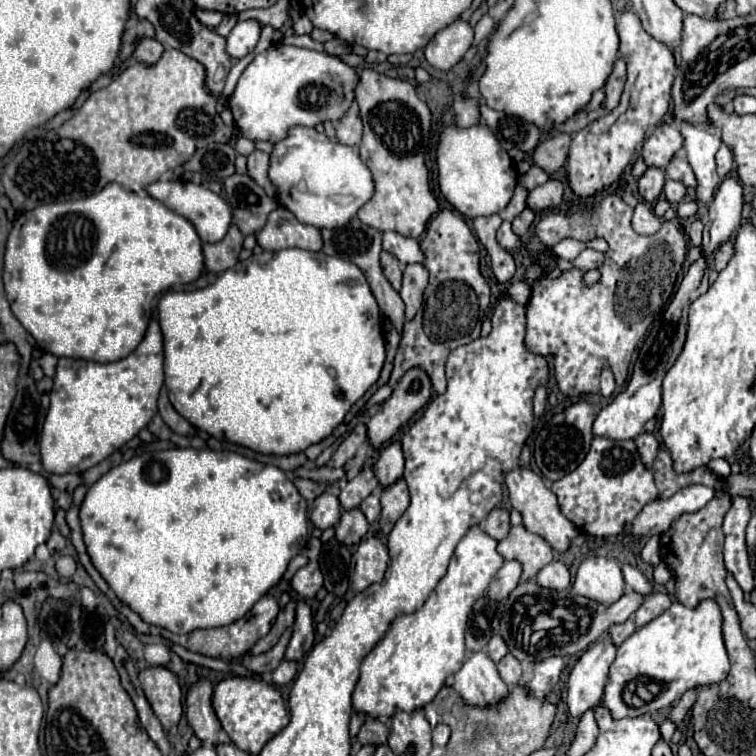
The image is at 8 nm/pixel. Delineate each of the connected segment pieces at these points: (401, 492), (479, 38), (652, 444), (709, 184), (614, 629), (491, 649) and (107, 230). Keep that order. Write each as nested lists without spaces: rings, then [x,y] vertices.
[[[398,480],[396,484],[388,486],[380,494],[382,502],[382,514],[380,514],[380,528],[384,534],[390,534],[398,518],[406,512],[406,506],[410,502],[408,498],[408,488],[404,480]]]
[[[482,17],[474,27],[474,42],[473,46],[479,46],[480,43],[487,38],[493,31],[495,22],[491,17]]]
[[[642,432],[640,436],[634,438],[634,442],[636,442],[636,446],[638,446],[638,454],[640,454],[642,464],[644,464],[646,468],[652,468],[652,462],[654,462],[654,458],[656,458],[656,454],[658,454],[658,440],[656,440],[656,436]]]
[[[682,124],[682,136],[684,136],[684,148],[688,154],[688,162],[698,178],[698,200],[710,202],[714,196],[714,190],[718,188],[718,174],[716,174],[716,152],[722,146],[720,134],[708,132],[706,126],[698,128],[692,124]]]
[[[626,620],[626,622],[622,622],[622,624],[614,624],[614,626],[610,626],[610,640],[612,640],[612,644],[614,646],[620,646],[632,632],[636,630],[636,624],[632,622],[632,620]]]
[[[496,634],[496,636],[492,636],[492,640],[488,642],[486,652],[488,652],[488,656],[490,656],[494,662],[500,662],[500,660],[508,654],[508,648],[506,648],[506,644],[502,642],[502,638]]]
[[[112,182],[94,196],[44,204],[20,214],[14,220],[6,244],[4,286],[14,316],[44,352],[58,358],[116,362],[126,358],[142,342],[150,320],[152,298],[174,284],[198,280],[202,270],[202,240],[186,218],[150,196],[140,198]]]

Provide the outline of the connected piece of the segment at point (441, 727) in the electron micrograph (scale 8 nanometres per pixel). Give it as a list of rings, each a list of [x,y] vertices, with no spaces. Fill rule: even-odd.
[[[438,724],[434,730],[432,730],[432,742],[440,748],[446,748],[450,740],[450,728],[446,724]]]

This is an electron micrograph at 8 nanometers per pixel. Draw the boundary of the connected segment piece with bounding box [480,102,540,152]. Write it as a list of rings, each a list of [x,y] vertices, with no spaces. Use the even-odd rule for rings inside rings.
[[[480,102],[480,114],[504,150],[520,148],[524,152],[530,152],[540,142],[540,130],[530,122],[492,110],[484,102]]]

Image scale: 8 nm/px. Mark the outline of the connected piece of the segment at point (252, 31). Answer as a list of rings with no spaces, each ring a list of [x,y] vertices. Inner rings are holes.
[[[254,20],[238,22],[226,38],[228,54],[232,58],[244,58],[246,54],[254,52],[256,44],[258,44],[258,38],[260,38],[260,32],[262,32],[260,22],[254,22]]]

